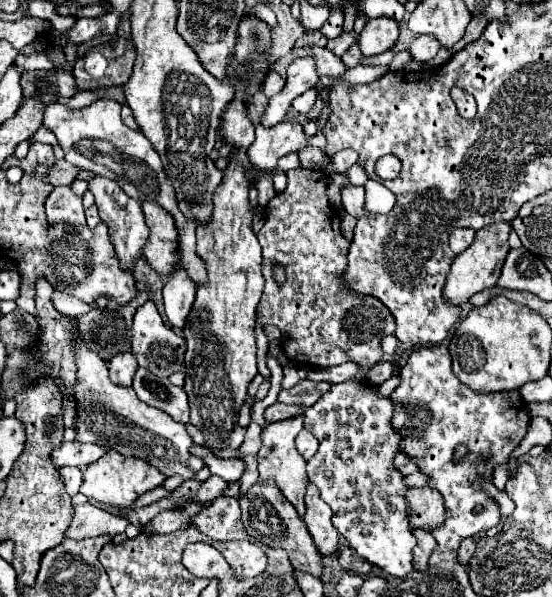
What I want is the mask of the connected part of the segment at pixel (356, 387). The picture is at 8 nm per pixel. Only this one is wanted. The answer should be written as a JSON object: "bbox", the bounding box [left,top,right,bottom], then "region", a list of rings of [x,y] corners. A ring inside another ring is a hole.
{"bbox":[304,381,416,579],"region":[[[346,381],[332,385],[328,393],[324,393],[312,407],[304,411],[304,427],[314,433],[320,441],[318,451],[308,461],[308,479],[320,489],[322,499],[332,507],[332,525],[340,535],[348,541],[348,545],[374,567],[378,567],[386,577],[406,579],[412,573],[412,549],[416,539],[412,535],[412,527],[408,523],[408,507],[406,507],[406,487],[404,477],[392,465],[392,457],[398,453],[398,445],[402,443],[402,435],[390,427],[390,419],[394,413],[394,403],[390,397],[382,397],[370,389],[366,381]]]}

